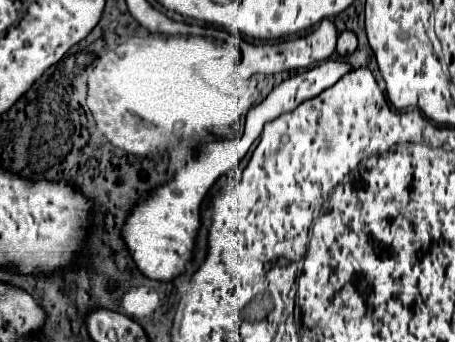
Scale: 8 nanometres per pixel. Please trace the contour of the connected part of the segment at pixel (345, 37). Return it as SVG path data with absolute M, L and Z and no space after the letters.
M349 30L341 32L339 40L337 40L337 52L339 52L339 56L347 58L349 54L355 52L355 48L357 48L357 36L355 36L355 32L349 32Z

